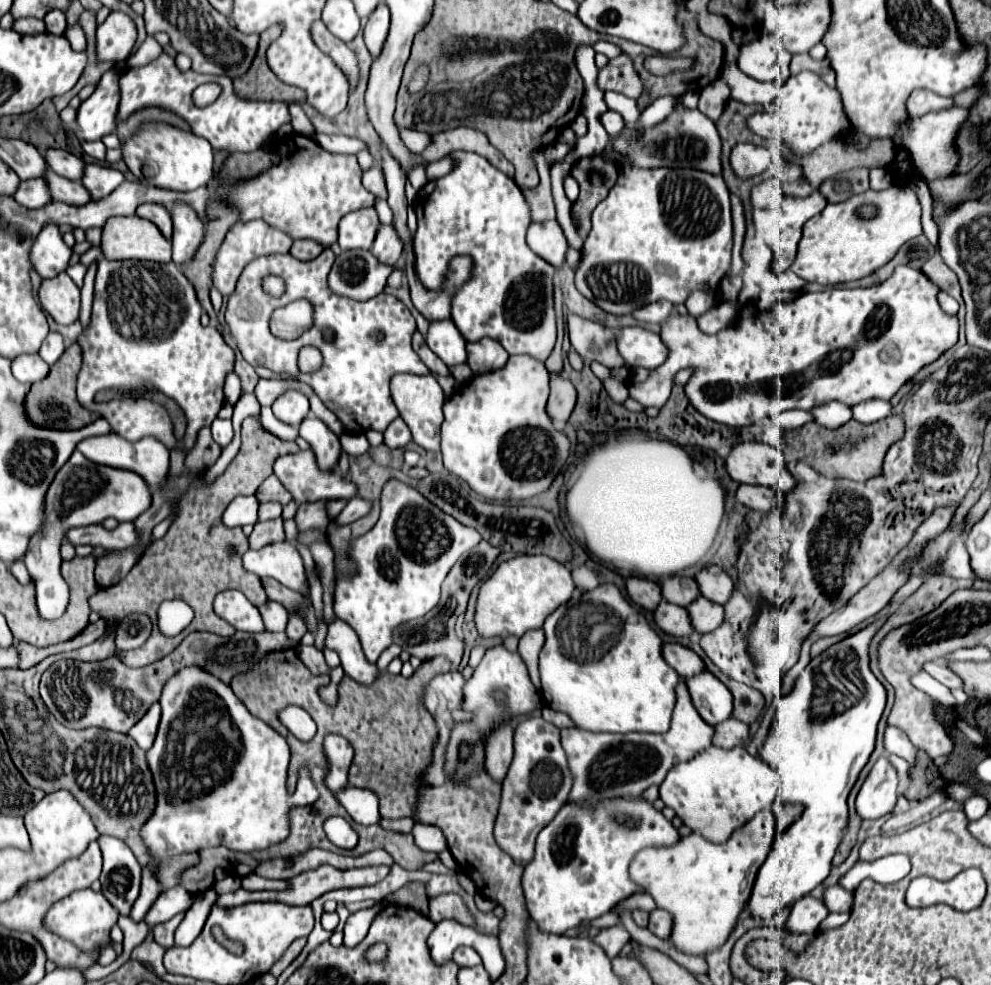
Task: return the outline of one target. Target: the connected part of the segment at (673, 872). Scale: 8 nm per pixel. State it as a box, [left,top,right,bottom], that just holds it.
[629,813,775,955]

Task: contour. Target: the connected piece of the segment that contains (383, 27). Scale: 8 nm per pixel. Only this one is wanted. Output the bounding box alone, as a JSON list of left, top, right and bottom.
[363,1,389,57]

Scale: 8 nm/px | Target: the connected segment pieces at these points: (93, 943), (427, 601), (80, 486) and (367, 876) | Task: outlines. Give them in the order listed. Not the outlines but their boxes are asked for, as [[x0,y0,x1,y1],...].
[[43,889,119,965],[335,479,481,663],[23,451,151,619],[217,865,389,907]]

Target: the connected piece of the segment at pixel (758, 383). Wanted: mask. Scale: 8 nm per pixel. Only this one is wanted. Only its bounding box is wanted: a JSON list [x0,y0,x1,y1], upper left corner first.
[629,267,957,427]

